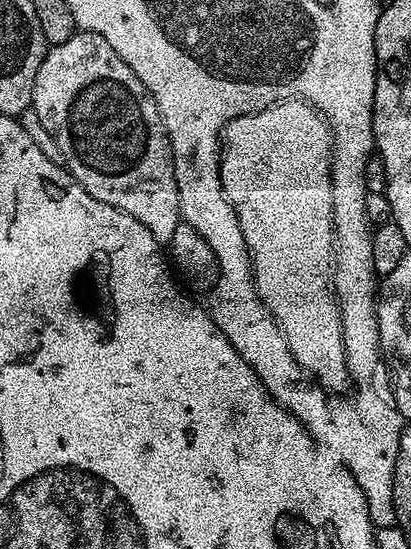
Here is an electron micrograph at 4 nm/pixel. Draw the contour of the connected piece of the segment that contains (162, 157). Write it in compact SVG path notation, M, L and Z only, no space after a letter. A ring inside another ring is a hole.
M78 30L66 42L53 46L47 51L46 56L40 62L40 70L34 79L32 111L40 118L44 130L48 130L48 134L52 134L52 138L56 138L56 146L60 146L62 164L66 171L73 176L76 182L80 182L80 186L84 186L84 190L88 190L88 194L92 194L92 198L96 198L100 202L108 202L108 206L136 218L136 222L143 224L160 246L169 245L172 234L176 231L176 226L182 220L170 139L166 133L160 110L154 99L150 97L150 91L140 82L140 78L136 78L136 74L132 74L132 70L122 61L120 54L116 54L116 50L112 50L112 46L108 46L108 42L104 42L104 38L100 38L100 34Z

